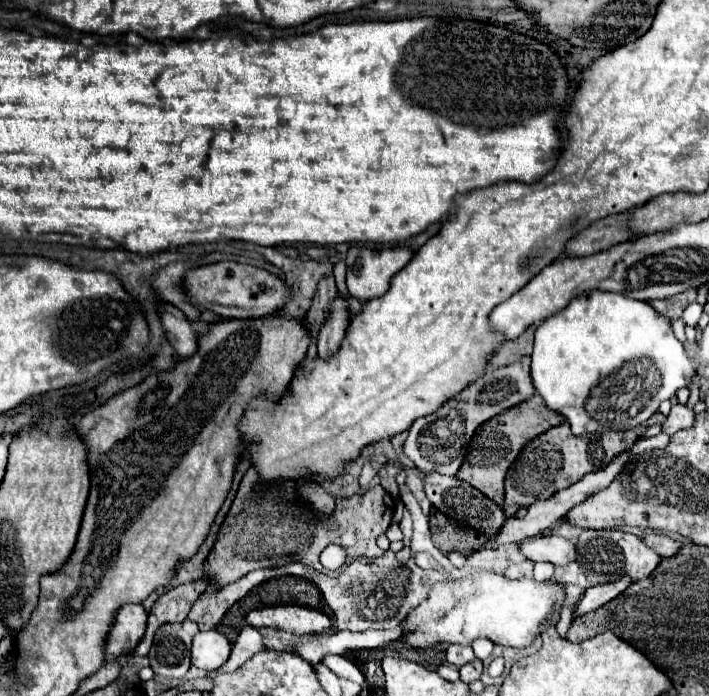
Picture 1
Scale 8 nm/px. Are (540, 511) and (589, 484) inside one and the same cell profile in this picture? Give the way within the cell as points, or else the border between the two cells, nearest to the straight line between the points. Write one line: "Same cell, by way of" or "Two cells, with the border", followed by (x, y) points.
Same cell, by way of (565, 500)

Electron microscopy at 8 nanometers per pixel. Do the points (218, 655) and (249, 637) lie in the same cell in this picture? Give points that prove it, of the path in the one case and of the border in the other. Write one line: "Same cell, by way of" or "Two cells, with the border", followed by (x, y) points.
Two cells, with the border (209, 671), (214, 671), (218, 668), (221, 668), (228, 661), (228, 658), (231, 654), (232, 644)

